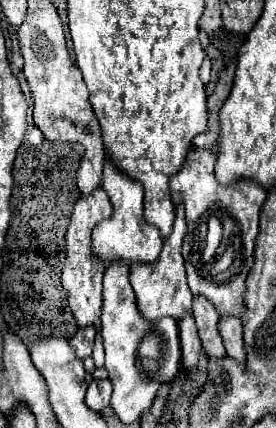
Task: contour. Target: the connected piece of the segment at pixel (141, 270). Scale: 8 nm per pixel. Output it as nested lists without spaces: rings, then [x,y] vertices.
[[[178,203],[176,205],[176,221],[174,221],[174,231],[166,237],[162,253],[154,263],[134,263],[130,267],[130,283],[136,293],[136,303],[140,313],[148,321],[156,321],[164,315],[170,315],[174,319],[180,319],[182,315],[192,311],[192,293],[186,283],[186,273],[184,273],[184,259],[180,255],[182,239],[186,233],[186,221],[184,221],[184,207]]]

